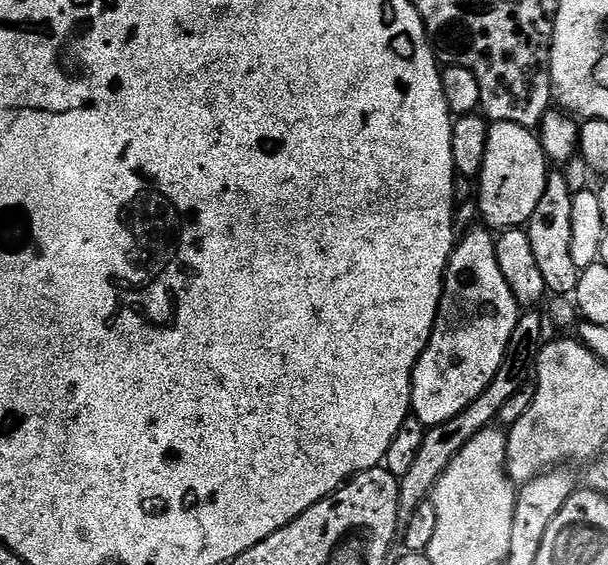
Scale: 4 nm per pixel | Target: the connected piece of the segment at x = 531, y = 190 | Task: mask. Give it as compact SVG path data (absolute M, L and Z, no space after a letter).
M510 122L492 123L487 136L487 156L479 175L481 195L477 198L485 217L484 225L500 232L529 223L543 197L550 171L540 137L532 129Z

